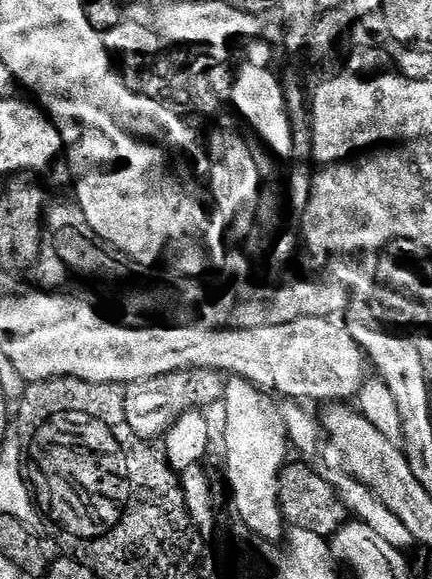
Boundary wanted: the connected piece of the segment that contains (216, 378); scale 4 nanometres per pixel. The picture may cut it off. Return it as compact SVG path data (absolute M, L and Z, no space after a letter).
M183 369L158 379L136 381L124 389L126 419L141 441L164 439L182 415L192 410L207 410L207 405L219 406L224 399L225 384L225 374L215 369Z

